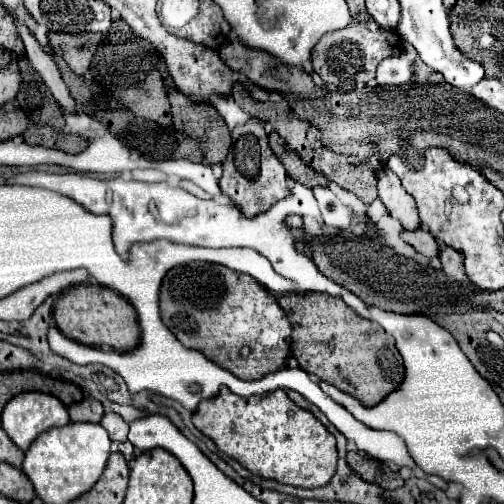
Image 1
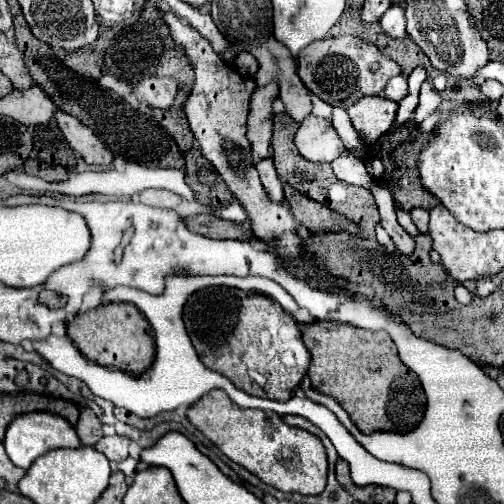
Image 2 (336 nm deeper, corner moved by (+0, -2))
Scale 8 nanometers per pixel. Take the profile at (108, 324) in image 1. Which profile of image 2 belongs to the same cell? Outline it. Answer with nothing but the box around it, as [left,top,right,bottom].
[66,304,156,376]

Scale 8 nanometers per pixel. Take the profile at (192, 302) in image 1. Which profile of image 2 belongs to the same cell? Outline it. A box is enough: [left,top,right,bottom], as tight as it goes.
[184,288,310,402]

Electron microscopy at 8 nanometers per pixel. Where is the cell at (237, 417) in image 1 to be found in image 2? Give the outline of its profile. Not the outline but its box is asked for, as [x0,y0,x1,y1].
[188,390,328,496]

